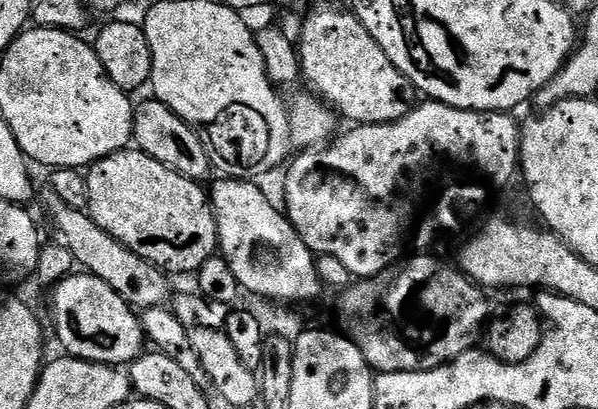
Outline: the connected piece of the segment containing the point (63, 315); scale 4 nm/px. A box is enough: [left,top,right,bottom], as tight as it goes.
[51,271,146,367]

